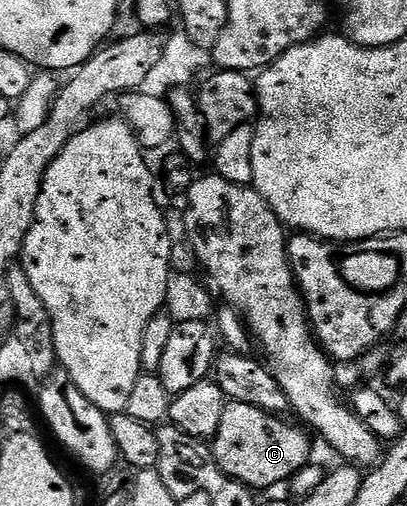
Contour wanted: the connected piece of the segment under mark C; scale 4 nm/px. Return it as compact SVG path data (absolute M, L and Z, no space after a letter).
M228 403L225 414L221 414L221 430L217 430L213 441L215 464L226 476L240 480L252 490L271 488L274 484L286 485L291 476L297 474L297 470L301 470L312 459L312 437L302 427L299 428L286 424L278 415L257 410L257 406Z

